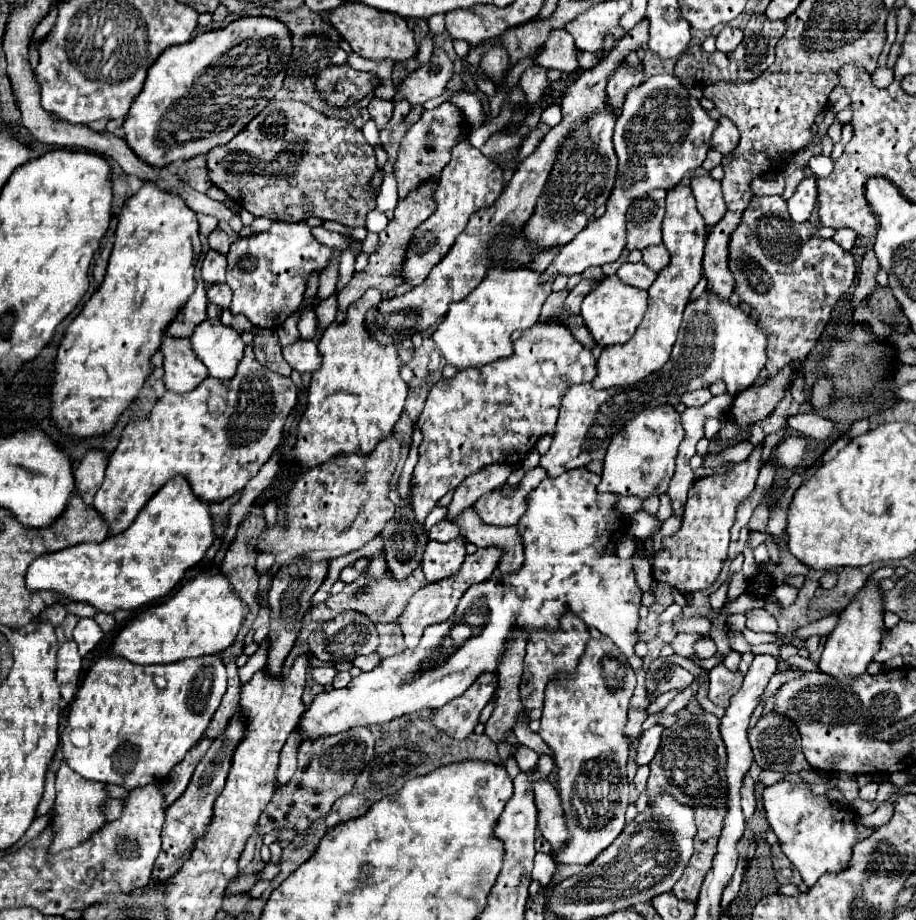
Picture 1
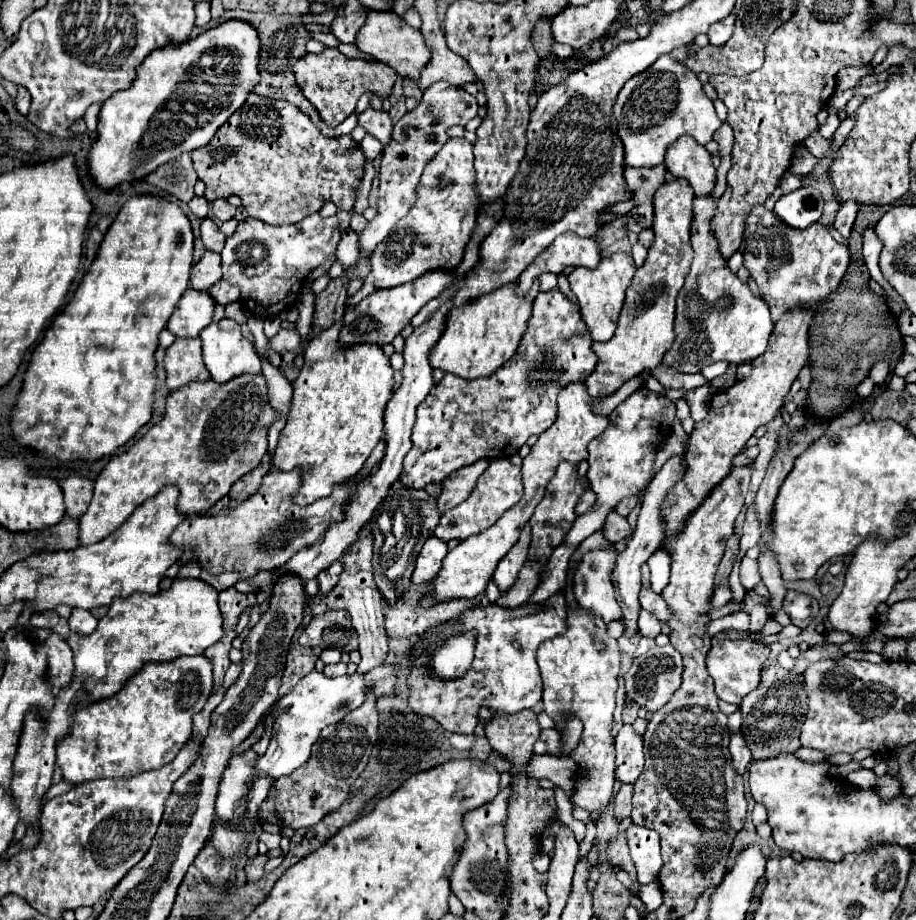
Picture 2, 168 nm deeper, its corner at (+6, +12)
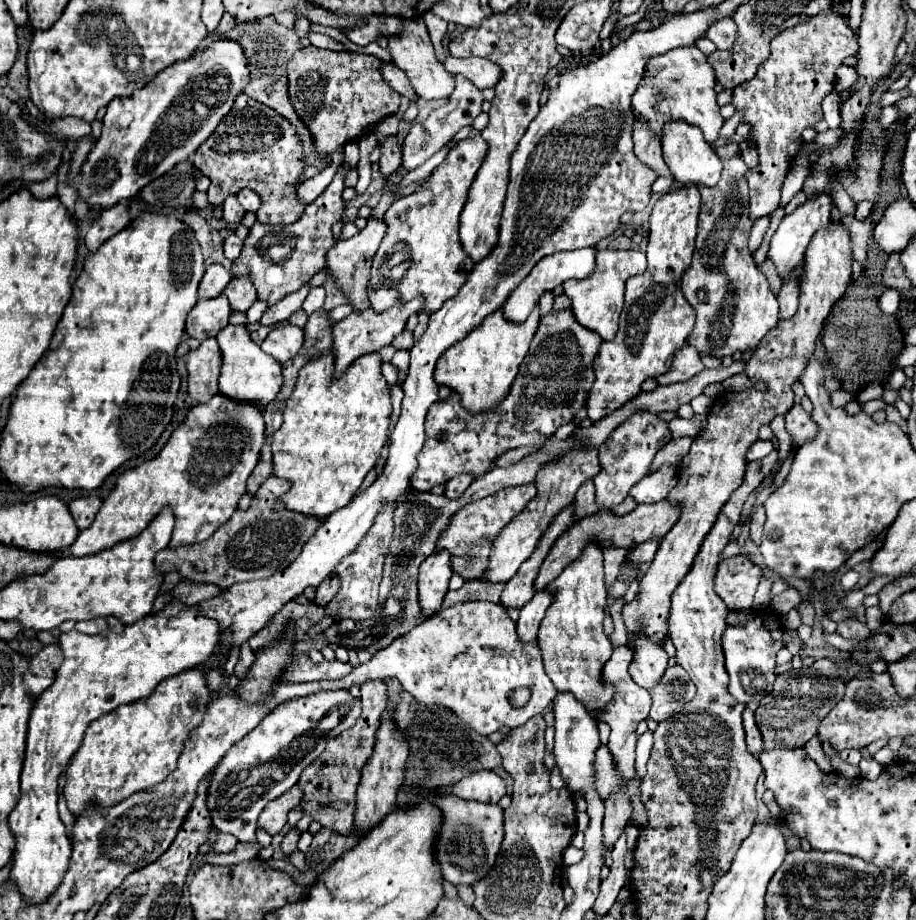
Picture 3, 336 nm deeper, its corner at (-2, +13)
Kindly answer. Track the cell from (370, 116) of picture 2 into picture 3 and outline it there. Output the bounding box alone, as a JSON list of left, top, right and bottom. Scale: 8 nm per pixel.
[380,137,400,177]

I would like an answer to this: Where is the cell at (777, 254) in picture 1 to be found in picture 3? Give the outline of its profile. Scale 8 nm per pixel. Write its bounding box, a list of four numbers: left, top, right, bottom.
[778,283,798,321]

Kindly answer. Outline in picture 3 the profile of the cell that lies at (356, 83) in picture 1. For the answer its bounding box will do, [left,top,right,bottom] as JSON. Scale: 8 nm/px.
[286,47,400,157]

